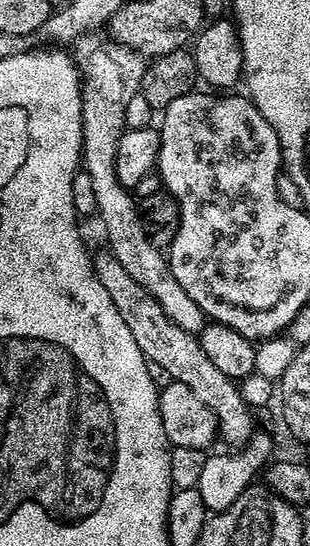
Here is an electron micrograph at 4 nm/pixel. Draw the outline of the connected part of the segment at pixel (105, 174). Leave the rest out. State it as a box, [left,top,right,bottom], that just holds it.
[72,32,208,335]

